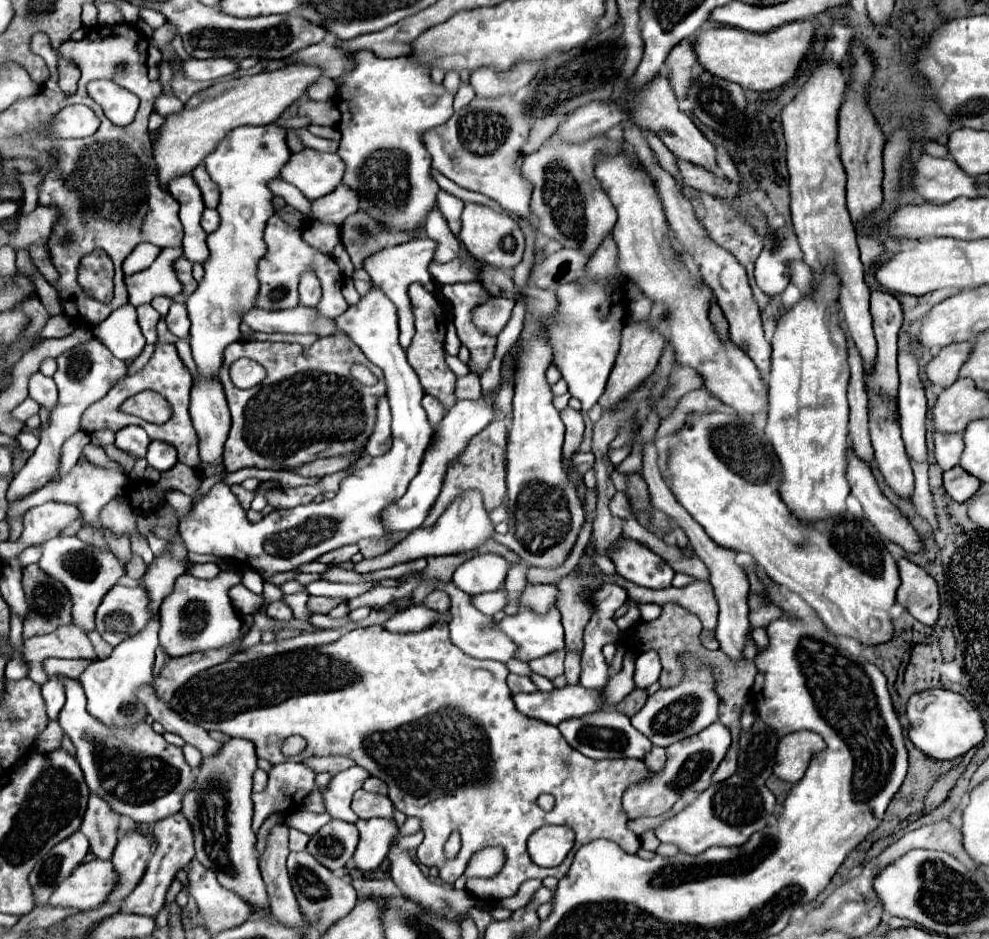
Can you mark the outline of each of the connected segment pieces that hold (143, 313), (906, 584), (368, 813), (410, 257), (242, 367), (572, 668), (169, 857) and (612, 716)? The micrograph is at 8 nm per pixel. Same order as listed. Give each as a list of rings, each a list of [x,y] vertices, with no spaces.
[[[143,304],[137,308],[137,320],[139,320],[139,326],[143,330],[143,336],[147,338],[147,344],[153,344],[157,342],[157,332],[155,332],[155,326],[159,322],[159,314],[157,310],[153,310],[151,304]]]
[[[907,558],[897,560],[901,586],[897,590],[897,602],[905,606],[919,622],[933,626],[939,618],[939,590],[937,582],[915,562]]]
[[[357,790],[351,803],[353,812],[359,818],[393,818],[393,804],[387,796]]]
[[[415,238],[415,240],[409,240],[405,244],[399,244],[399,246],[391,246],[391,248],[385,248],[381,252],[375,252],[371,256],[365,258],[363,262],[363,268],[367,270],[367,274],[371,276],[371,282],[373,286],[377,286],[387,298],[391,298],[391,302],[397,306],[397,316],[399,316],[399,344],[403,348],[407,348],[411,344],[411,338],[415,334],[415,328],[413,328],[413,312],[411,312],[411,300],[407,296],[407,288],[409,284],[413,282],[421,282],[427,290],[433,290],[433,280],[429,278],[428,266],[435,253],[437,244],[430,238]]]
[[[241,358],[231,366],[231,380],[239,388],[253,388],[265,378],[265,368],[248,358]]]
[[[567,652],[565,658],[565,678],[567,684],[579,684],[579,674],[581,674],[581,658],[577,656],[577,652]]]
[[[177,812],[177,814],[169,816],[169,818],[163,818],[161,822],[155,822],[153,824],[153,834],[157,838],[157,850],[155,850],[155,854],[151,856],[151,860],[147,864],[145,876],[141,878],[137,888],[125,898],[125,902],[121,902],[121,908],[125,908],[123,912],[127,912],[127,914],[141,914],[141,916],[157,918],[159,910],[165,904],[165,892],[167,892],[171,880],[195,856],[193,832],[191,832],[191,826],[189,826],[189,822],[185,820],[185,816],[181,812]]]
[[[611,708],[611,710],[597,710],[587,714],[585,718],[569,718],[559,726],[563,738],[581,754],[589,758],[643,758],[651,750],[649,738],[645,738],[639,730],[635,730],[629,722],[629,716]]]

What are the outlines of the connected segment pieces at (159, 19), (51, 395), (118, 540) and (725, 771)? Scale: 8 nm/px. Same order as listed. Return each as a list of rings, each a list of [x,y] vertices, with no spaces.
[[[141,8],[141,10],[139,10],[139,18],[145,20],[153,30],[159,28],[159,26],[163,26],[163,24],[167,22],[167,18],[165,18],[161,12],[157,12],[157,10],[149,10],[149,8]]]
[[[41,372],[31,374],[29,378],[29,396],[39,402],[45,408],[53,408],[57,404],[57,386],[53,382],[53,378],[43,376]]]
[[[103,530],[103,536],[109,544],[109,548],[123,560],[131,560],[131,548],[129,548],[129,536],[113,536],[109,530]]]
[[[729,750],[727,756],[723,758],[723,762],[719,764],[719,768],[715,770],[717,778],[713,778],[713,782],[723,782],[723,780],[727,780],[729,776],[735,774],[735,770],[737,770],[737,754],[735,754],[733,750]]]

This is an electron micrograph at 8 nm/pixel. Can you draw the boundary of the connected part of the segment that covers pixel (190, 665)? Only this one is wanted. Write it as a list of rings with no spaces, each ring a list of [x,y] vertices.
[[[233,642],[231,646],[219,648],[219,650],[207,650],[207,652],[193,652],[189,656],[171,658],[165,662],[165,668],[159,678],[155,678],[155,692],[161,700],[169,702],[177,688],[181,688],[187,680],[197,676],[203,670],[209,670],[233,656],[239,642]]]

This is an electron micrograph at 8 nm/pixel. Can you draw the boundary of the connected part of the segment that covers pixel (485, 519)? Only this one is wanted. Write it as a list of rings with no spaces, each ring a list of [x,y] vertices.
[[[465,490],[449,504],[449,508],[441,514],[441,518],[431,528],[417,528],[417,530],[413,530],[393,550],[389,550],[389,552],[385,552],[381,556],[375,556],[375,558],[365,558],[359,564],[355,564],[353,572],[369,574],[369,572],[391,568],[395,564],[411,562],[411,560],[417,560],[417,558],[471,552],[471,550],[477,550],[479,546],[483,546],[487,540],[491,540],[493,532],[495,532],[495,526],[493,526],[493,522],[489,518],[489,512],[487,512],[487,508],[483,504],[481,494],[477,494],[477,490]]]

